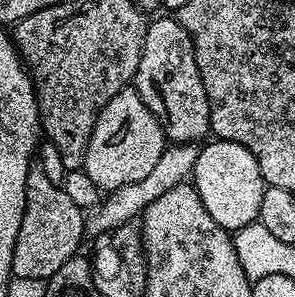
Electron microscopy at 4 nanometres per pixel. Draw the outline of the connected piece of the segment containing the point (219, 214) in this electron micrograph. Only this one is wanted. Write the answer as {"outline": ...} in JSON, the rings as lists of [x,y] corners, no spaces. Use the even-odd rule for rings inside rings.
{"outline":[[[225,139],[205,142],[197,150],[190,179],[198,195],[202,197],[206,213],[210,213],[210,217],[214,217],[214,221],[218,221],[218,225],[228,232],[235,233],[259,220],[266,184],[258,161],[254,153],[250,153],[250,149]]]}

